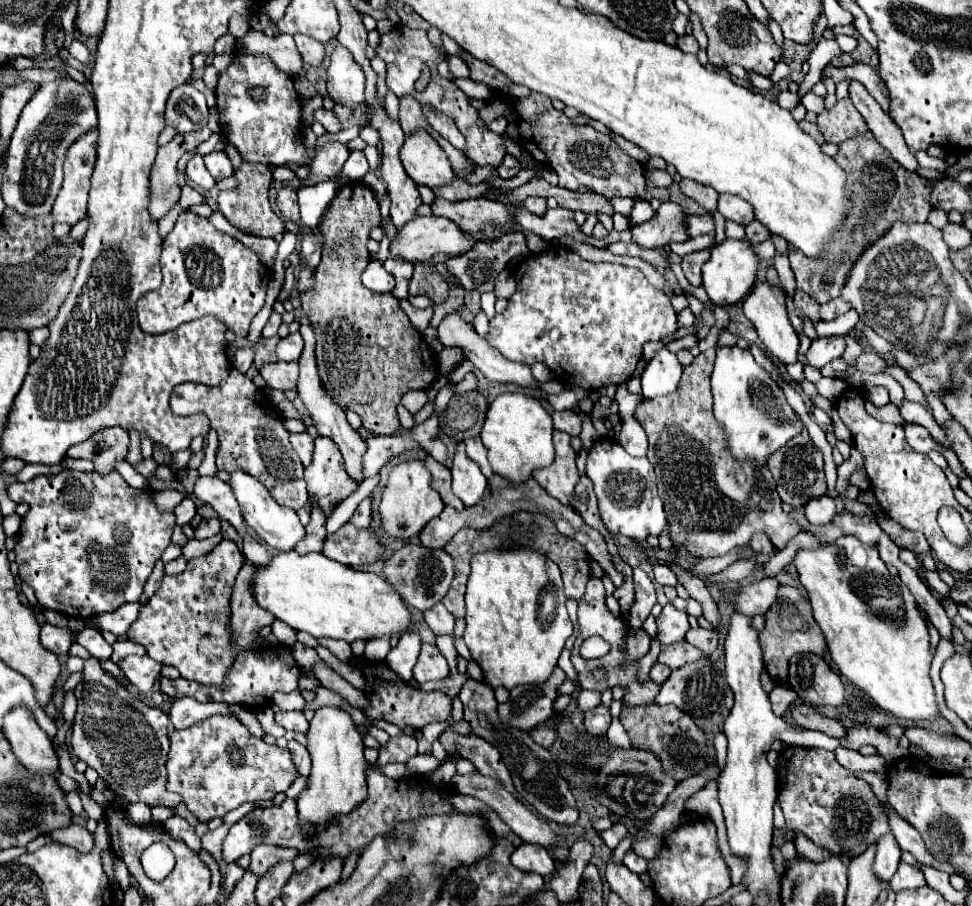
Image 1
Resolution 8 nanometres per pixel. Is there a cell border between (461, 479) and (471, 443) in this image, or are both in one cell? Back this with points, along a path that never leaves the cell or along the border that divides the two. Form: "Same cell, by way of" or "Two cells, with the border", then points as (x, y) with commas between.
Two cells, with the border (463, 442), (468, 458), (471, 458), (480, 466), (482, 474), (487, 479)

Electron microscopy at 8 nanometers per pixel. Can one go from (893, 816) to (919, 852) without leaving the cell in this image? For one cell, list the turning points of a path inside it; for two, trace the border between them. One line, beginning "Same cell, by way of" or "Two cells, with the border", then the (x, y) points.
Same cell, by way of (902, 836)

